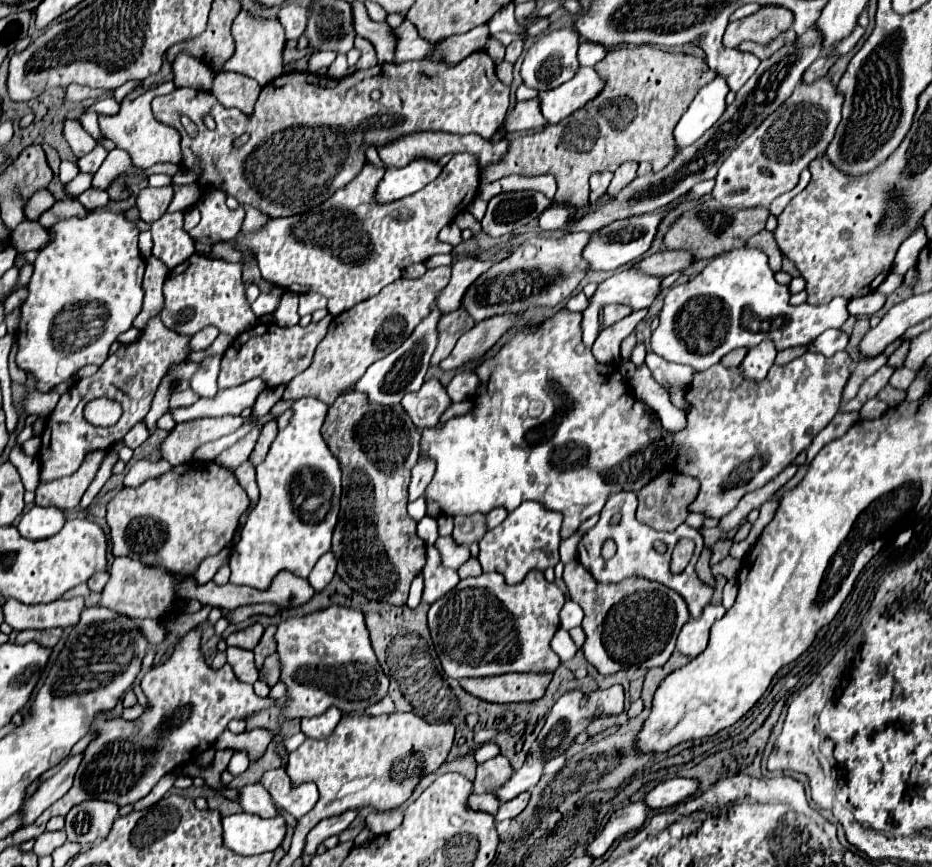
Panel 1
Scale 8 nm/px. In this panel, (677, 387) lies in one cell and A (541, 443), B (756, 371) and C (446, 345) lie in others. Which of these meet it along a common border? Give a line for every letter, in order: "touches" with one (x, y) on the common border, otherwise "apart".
A: touches (684, 388)
B: apart
C: apart

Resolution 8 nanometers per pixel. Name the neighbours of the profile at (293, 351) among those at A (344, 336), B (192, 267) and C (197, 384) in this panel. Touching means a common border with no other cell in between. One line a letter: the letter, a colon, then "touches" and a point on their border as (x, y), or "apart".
A: touches (314, 352)
B: touches (247, 329)
C: touches (218, 372)

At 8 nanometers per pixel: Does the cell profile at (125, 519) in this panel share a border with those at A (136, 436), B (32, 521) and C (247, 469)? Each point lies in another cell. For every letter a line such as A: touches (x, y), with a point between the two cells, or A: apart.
A: apart
B: apart
C: touches (242, 487)

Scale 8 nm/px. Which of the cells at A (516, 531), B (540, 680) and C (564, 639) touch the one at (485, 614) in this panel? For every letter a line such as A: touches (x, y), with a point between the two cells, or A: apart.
A: touches (513, 583)
B: touches (505, 673)
C: touches (552, 649)

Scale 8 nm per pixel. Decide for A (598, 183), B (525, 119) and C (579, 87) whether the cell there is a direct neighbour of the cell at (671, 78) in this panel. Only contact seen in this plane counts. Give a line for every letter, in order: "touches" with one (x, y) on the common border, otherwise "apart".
A: touches (589, 182)
B: touches (534, 129)
C: touches (585, 103)

